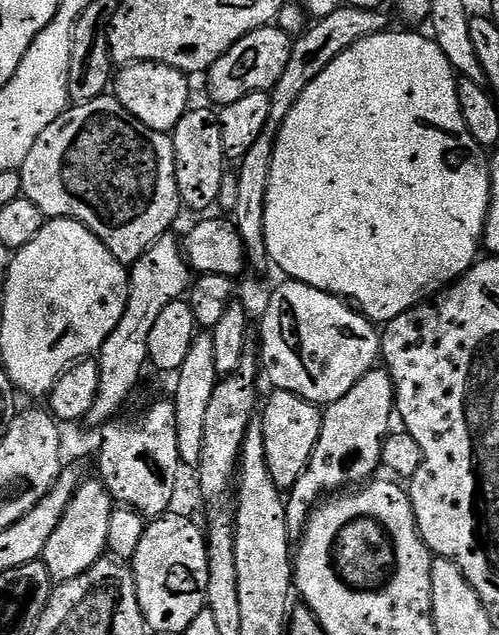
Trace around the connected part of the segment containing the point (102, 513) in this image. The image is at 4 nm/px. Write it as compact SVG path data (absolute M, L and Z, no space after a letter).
M87 478L80 484L74 496L70 498L64 517L60 517L60 525L56 525L56 533L48 537L48 545L42 551L41 562L46 564L55 584L80 577L80 573L87 571L93 563L107 554L108 521L112 521L112 513L115 510L114 499L97 478Z

